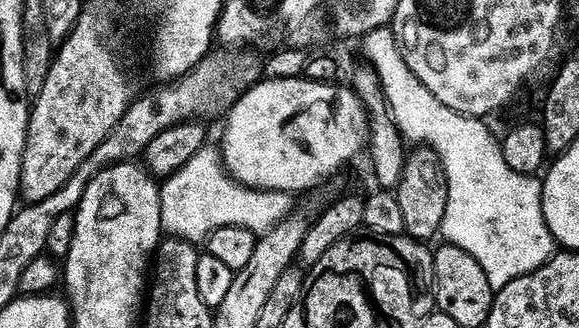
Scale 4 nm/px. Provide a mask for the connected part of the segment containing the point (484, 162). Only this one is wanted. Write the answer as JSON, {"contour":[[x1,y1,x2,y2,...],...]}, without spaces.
{"contour":[[384,27,373,30,367,36,361,40,363,45,363,52,367,55,366,63,370,67,374,68,375,72,379,76,379,81,383,87,383,93,387,95,387,102,389,105,389,111,395,118,395,125,399,128,399,133,403,135,404,141,411,146,419,146,422,140,427,140,426,144,430,151,438,154,441,157,441,163,443,166,443,172,447,176,447,189,449,190,449,206,445,210,445,222,443,223,443,231,441,233,442,239,446,241,448,245,453,247,460,247,461,250,465,250,465,253,472,255,480,264,481,269,485,272,485,276,489,280,489,286,498,290,509,286,509,282,513,282,517,278,521,278,525,274,529,274,533,270,537,270,542,264,547,263,552,256,556,255,557,245,555,239,551,237,551,231,549,226,545,222,545,214,543,213,543,186,542,183,534,175,527,175,525,173,518,173,517,170,510,168,509,163,505,162,505,154,503,153,503,146,500,137,495,137,489,129,486,128,482,119,474,116,463,116,459,112,449,110,449,106,445,106,441,102,437,102,437,98,433,98,433,94,429,94,429,90,418,80,413,74,413,70,409,70,407,60,403,57,403,50,399,47,399,41,390,27]]}

